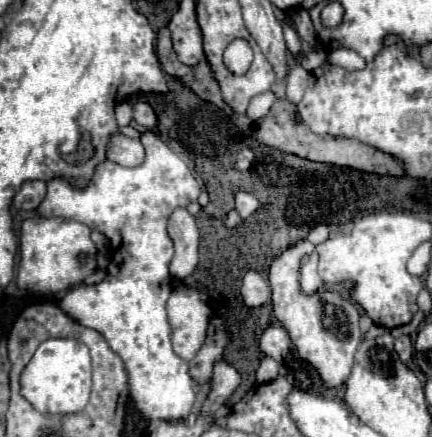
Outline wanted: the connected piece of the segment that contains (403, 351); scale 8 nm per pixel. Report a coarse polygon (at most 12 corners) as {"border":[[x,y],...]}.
{"border":[[396,339],[394,349],[402,363],[412,357],[412,339]]}

